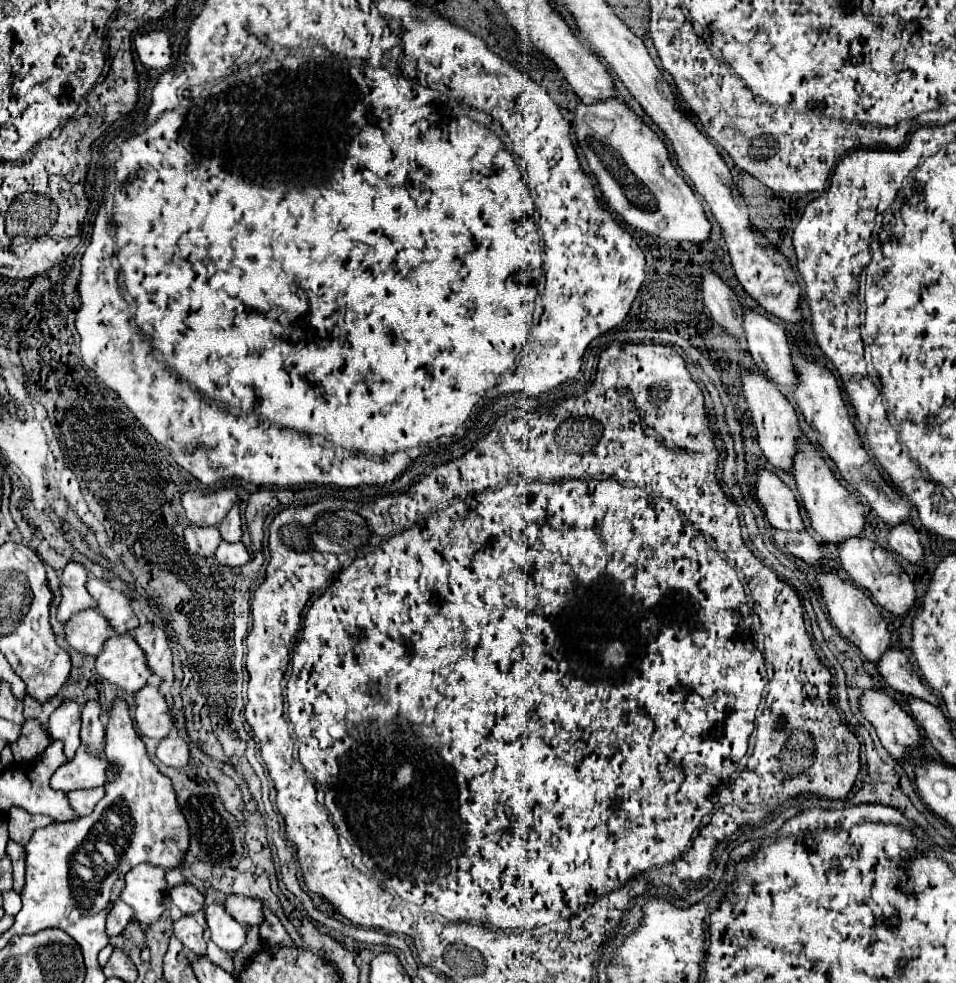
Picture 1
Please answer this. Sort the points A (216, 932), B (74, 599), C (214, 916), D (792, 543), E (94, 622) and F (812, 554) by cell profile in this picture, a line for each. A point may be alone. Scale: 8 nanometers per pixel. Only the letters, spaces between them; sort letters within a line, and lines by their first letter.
A C
B
D F
E

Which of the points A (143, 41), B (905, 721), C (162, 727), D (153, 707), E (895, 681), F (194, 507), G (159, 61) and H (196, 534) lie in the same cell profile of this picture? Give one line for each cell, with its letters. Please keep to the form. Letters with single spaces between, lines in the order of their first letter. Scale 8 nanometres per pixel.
A G
B
C D
E
F
H

